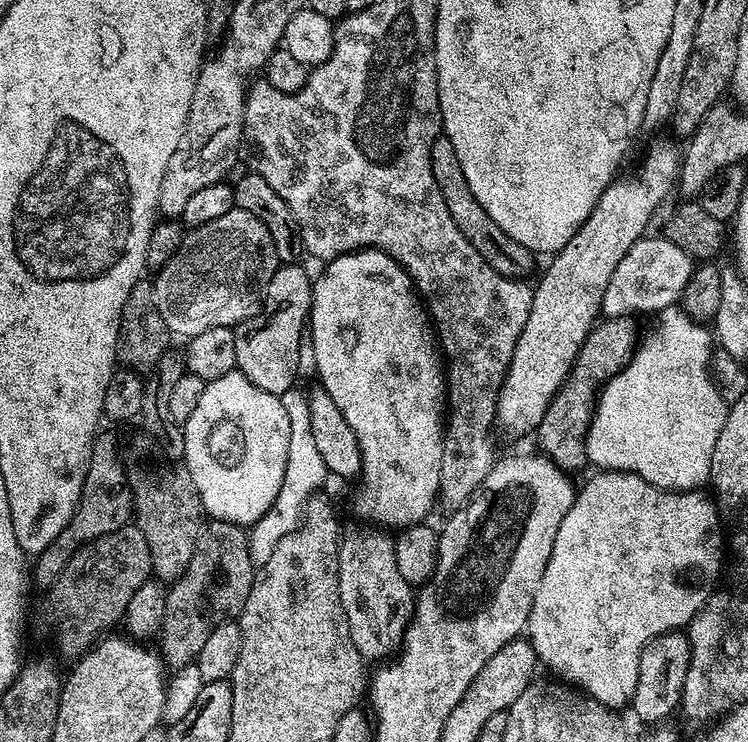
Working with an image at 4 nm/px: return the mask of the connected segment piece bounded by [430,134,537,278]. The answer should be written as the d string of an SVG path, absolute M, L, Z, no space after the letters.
M443 134L436 137L430 150L430 162L434 178L438 182L438 190L442 190L442 198L450 210L450 218L454 218L458 230L466 234L474 250L478 250L478 254L482 254L482 258L486 258L486 262L490 262L490 266L494 266L494 270L498 270L503 276L528 278L532 271L535 273L537 257L534 253L522 246L522 242L514 242L514 238L510 238L510 234L506 234L506 230L502 230L498 222L494 222L494 218L490 218L486 210L482 210L478 198L474 198L474 190L470 190L470 182L466 182L466 174L462 174L462 165L458 162L458 153L454 151L450 138Z

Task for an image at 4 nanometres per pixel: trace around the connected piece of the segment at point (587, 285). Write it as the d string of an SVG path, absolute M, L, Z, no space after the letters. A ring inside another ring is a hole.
M672 140L654 141L649 146L636 176L617 175L608 185L608 189L600 195L592 213L586 218L586 222L582 222L574 238L570 238L570 242L566 242L562 250L555 252L549 259L552 261L549 262L548 269L544 273L539 273L540 281L535 281L532 289L530 314L526 314L526 326L522 326L522 334L518 336L518 346L514 348L512 361L496 403L496 428L499 431L504 431L508 436L524 436L527 432L535 433L537 426L542 422L550 402L571 371L580 347L598 323L602 294L606 292L610 274L614 274L614 269L618 262L622 262L626 250L630 250L630 246L634 246L634 242L649 231L648 223L651 222L656 207L671 194L672 188L674 192L677 187L682 152L679 147L676 149L677 141Z

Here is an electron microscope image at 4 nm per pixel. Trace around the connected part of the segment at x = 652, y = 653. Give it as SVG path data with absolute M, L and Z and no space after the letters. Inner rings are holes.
M677 630L667 632L665 636L659 636L650 641L642 650L642 658L638 662L638 686L634 686L634 694L630 701L630 709L641 720L644 726L656 726L664 720L673 711L679 709L682 690L686 682L686 670L690 668L690 654L692 647L688 641L687 635L683 631Z

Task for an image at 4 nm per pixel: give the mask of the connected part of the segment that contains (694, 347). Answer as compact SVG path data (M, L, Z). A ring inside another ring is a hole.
M679 306L662 309L655 320L656 325L653 326L652 333L645 340L643 337L642 343L633 351L632 357L628 359L624 369L617 376L612 376L609 380L604 381L599 389L596 397L596 410L592 413L588 435L584 438L584 448L588 452L588 464L592 466L597 464L595 466L597 469L610 472L633 472L654 486L667 488L674 492L700 490L709 483L710 458L714 458L714 445L718 442L718 434L722 434L722 426L726 422L729 409L729 405L719 397L713 373L710 371L710 365L714 360L714 336L709 329L708 332L704 329L707 327L701 321L690 319L684 313L684 309Z

